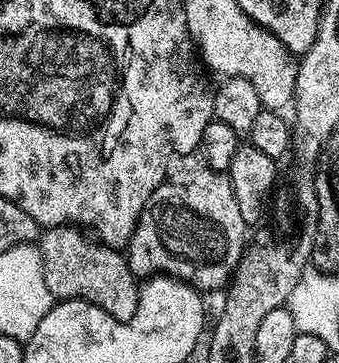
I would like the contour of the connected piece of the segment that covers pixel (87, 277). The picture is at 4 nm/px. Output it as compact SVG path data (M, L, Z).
M70 225L48 227L40 235L39 249L45 265L47 288L54 299L81 298L84 302L103 308L120 322L135 316L135 308L139 304L139 282L129 269L128 257L120 249L102 246L88 233Z

